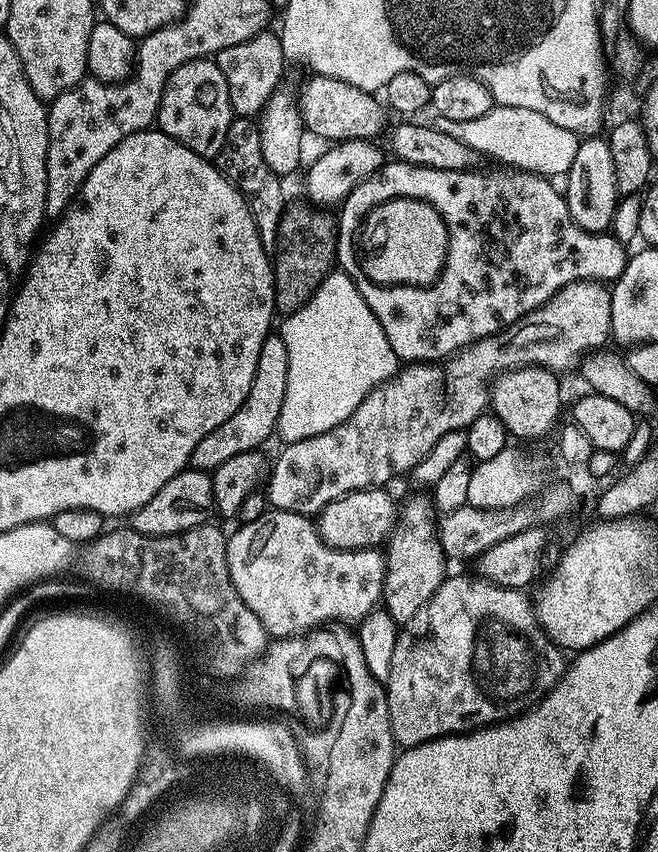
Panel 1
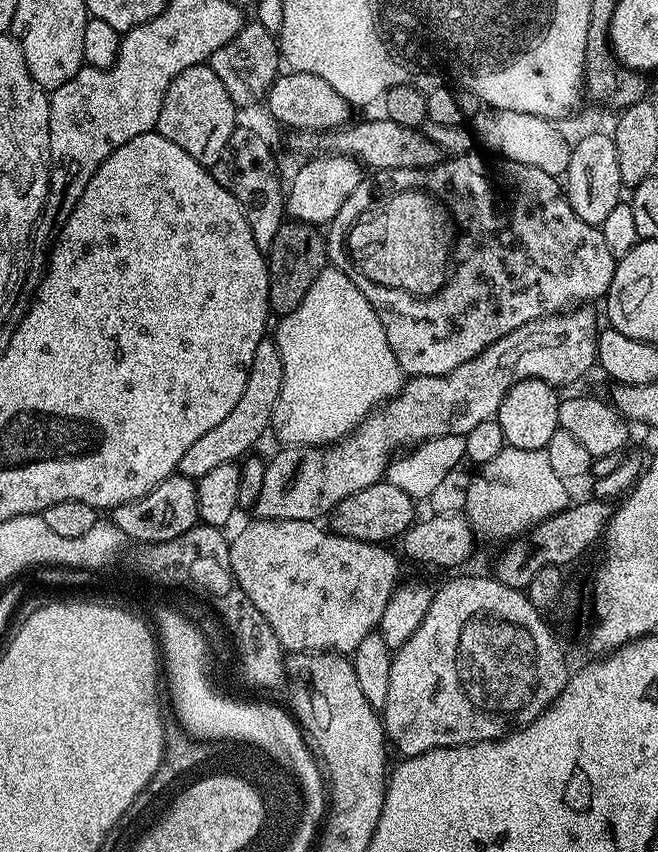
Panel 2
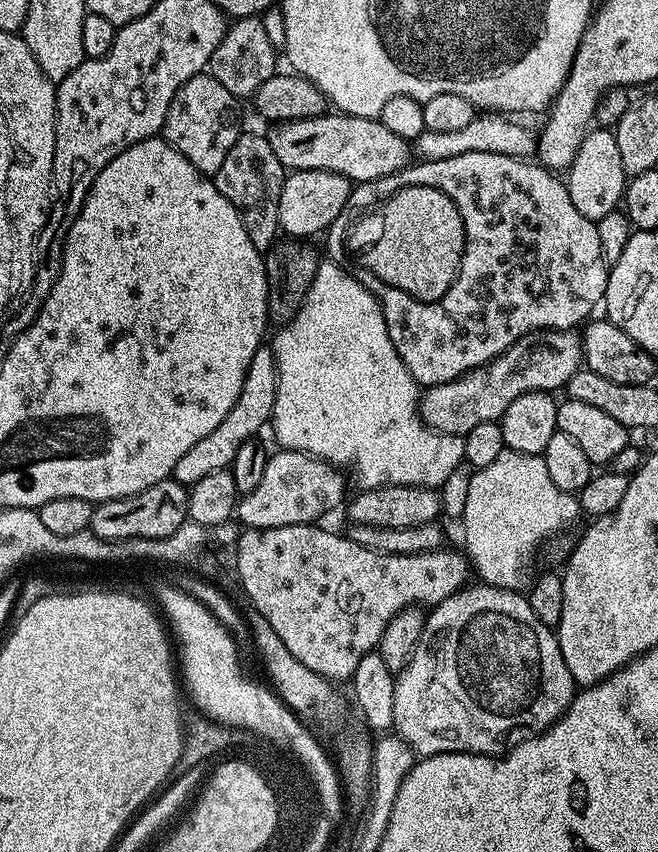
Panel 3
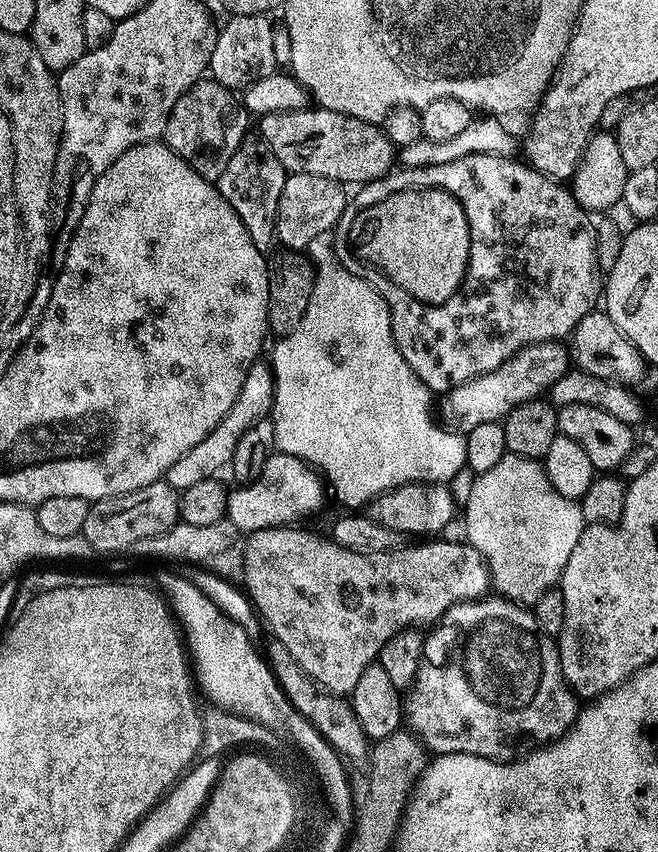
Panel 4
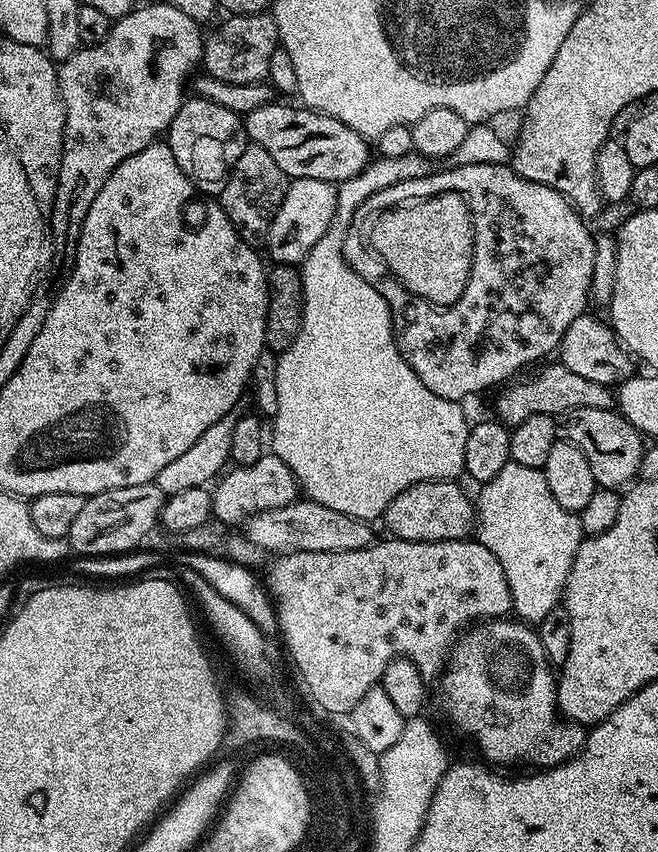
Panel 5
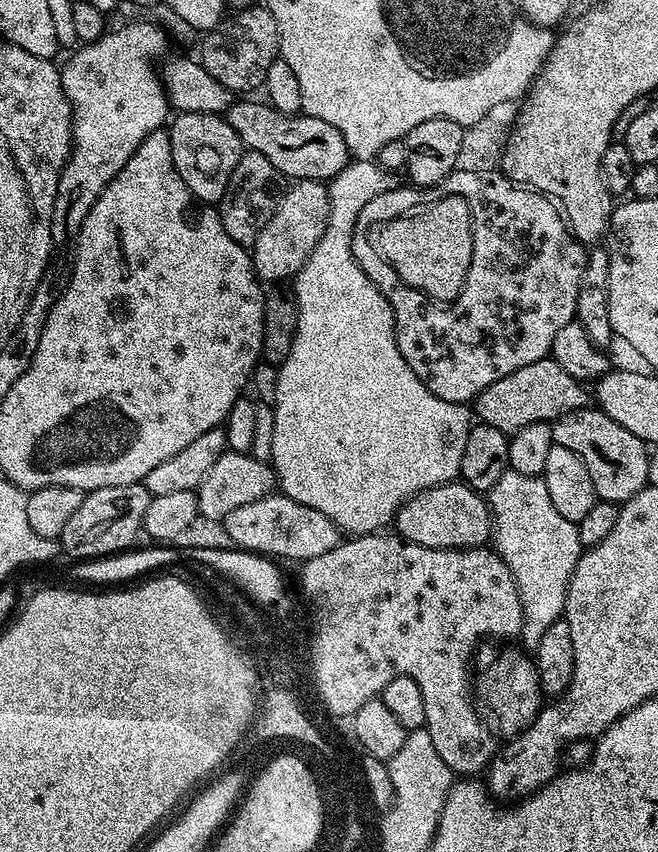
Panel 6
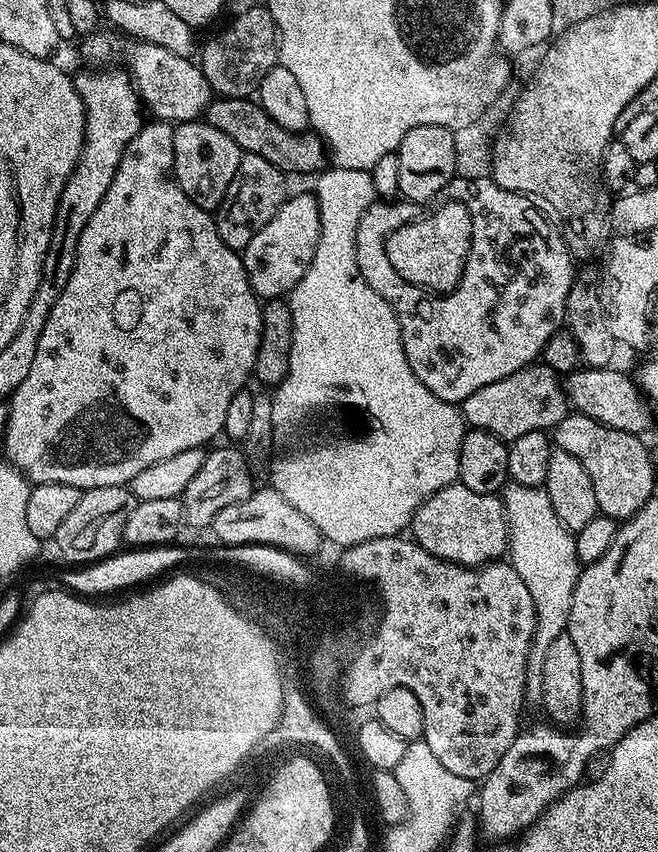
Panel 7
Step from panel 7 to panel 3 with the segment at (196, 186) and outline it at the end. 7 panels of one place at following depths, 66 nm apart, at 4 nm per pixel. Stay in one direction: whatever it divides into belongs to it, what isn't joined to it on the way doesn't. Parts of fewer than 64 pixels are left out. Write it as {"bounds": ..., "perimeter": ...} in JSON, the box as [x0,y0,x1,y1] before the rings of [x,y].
{"bounds":[162,74,242,174],"perimeter":[[[201,74],[190,78],[174,94],[174,102],[170,102],[170,110],[166,110],[166,122],[162,129],[163,139],[174,150],[181,152],[198,171],[215,174],[218,166],[230,154],[230,146],[242,135],[240,116],[236,113],[237,97],[222,86],[211,74]]]}

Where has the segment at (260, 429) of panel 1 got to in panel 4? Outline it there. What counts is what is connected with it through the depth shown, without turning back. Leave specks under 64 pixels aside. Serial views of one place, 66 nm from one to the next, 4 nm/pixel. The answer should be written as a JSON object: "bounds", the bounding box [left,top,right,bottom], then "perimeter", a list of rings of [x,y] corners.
{"bounds":[167,359,276,490],"perimeter":[[[263,359],[256,360],[254,366],[250,366],[250,371],[246,374],[246,382],[242,382],[242,390],[238,393],[238,398],[234,398],[234,406],[230,406],[230,410],[222,418],[222,422],[218,422],[218,426],[214,426],[214,430],[210,430],[210,434],[206,434],[206,438],[202,438],[202,442],[198,442],[198,446],[194,446],[188,453],[182,454],[182,458],[178,458],[178,462],[174,462],[174,466],[170,466],[167,474],[168,485],[177,490],[183,490],[194,486],[197,482],[206,482],[213,478],[219,477],[220,471],[227,469],[234,458],[234,449],[238,446],[238,438],[242,438],[242,434],[246,434],[246,430],[257,427],[261,423],[260,420],[269,415],[272,411],[272,400],[276,396],[276,380],[272,377],[272,369]]]}

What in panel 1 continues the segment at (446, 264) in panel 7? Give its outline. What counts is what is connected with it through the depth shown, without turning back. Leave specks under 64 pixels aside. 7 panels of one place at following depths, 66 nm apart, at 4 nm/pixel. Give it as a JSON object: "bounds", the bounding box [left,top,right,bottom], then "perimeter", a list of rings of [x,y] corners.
{"bounds":[358,197,447,287],"perimeter":[[[396,197],[376,205],[361,227],[358,258],[373,284],[428,287],[440,276],[447,253],[447,221],[429,203],[416,197]]]}

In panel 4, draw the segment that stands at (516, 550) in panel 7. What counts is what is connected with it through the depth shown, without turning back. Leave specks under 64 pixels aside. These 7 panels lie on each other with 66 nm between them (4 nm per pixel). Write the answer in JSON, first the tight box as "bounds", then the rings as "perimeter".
{"bounds":[462,452,586,608],"perimeter":[[[509,452],[504,454],[501,461],[499,461],[493,469],[481,472],[475,477],[472,488],[470,489],[470,497],[462,506],[462,516],[463,512],[464,530],[466,532],[465,539],[472,548],[482,554],[486,561],[491,587],[495,590],[495,593],[503,599],[507,599],[512,603],[527,608],[533,607],[542,595],[550,589],[553,589],[559,583],[560,576],[564,573],[566,562],[569,561],[571,551],[574,550],[575,543],[581,538],[582,530],[586,527],[579,503],[564,498],[562,494],[558,494],[558,492],[554,490],[552,485],[550,485],[549,476],[546,474],[543,463],[540,460],[530,459],[528,456],[514,455]]]}

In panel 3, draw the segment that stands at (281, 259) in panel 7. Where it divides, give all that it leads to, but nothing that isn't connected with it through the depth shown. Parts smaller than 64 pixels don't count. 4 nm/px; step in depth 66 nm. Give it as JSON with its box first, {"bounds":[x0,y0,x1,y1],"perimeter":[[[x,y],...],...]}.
{"bounds":[278,170,354,238],"perimeter":[[[326,170],[289,171],[284,177],[282,194],[278,198],[280,232],[288,238],[312,238],[327,233],[328,227],[342,214],[348,204],[354,184],[342,174]]]}

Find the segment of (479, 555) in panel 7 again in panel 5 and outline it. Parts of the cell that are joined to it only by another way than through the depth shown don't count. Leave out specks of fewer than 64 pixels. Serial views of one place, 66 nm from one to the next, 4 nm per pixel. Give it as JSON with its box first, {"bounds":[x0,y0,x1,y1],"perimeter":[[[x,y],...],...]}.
{"bounds":[382,480,477,542],"perimeter":[[[427,480],[402,490],[402,494],[398,494],[398,498],[386,506],[382,524],[398,540],[438,542],[465,539],[477,523],[477,514],[473,497],[468,497],[458,485],[451,480]]]}

